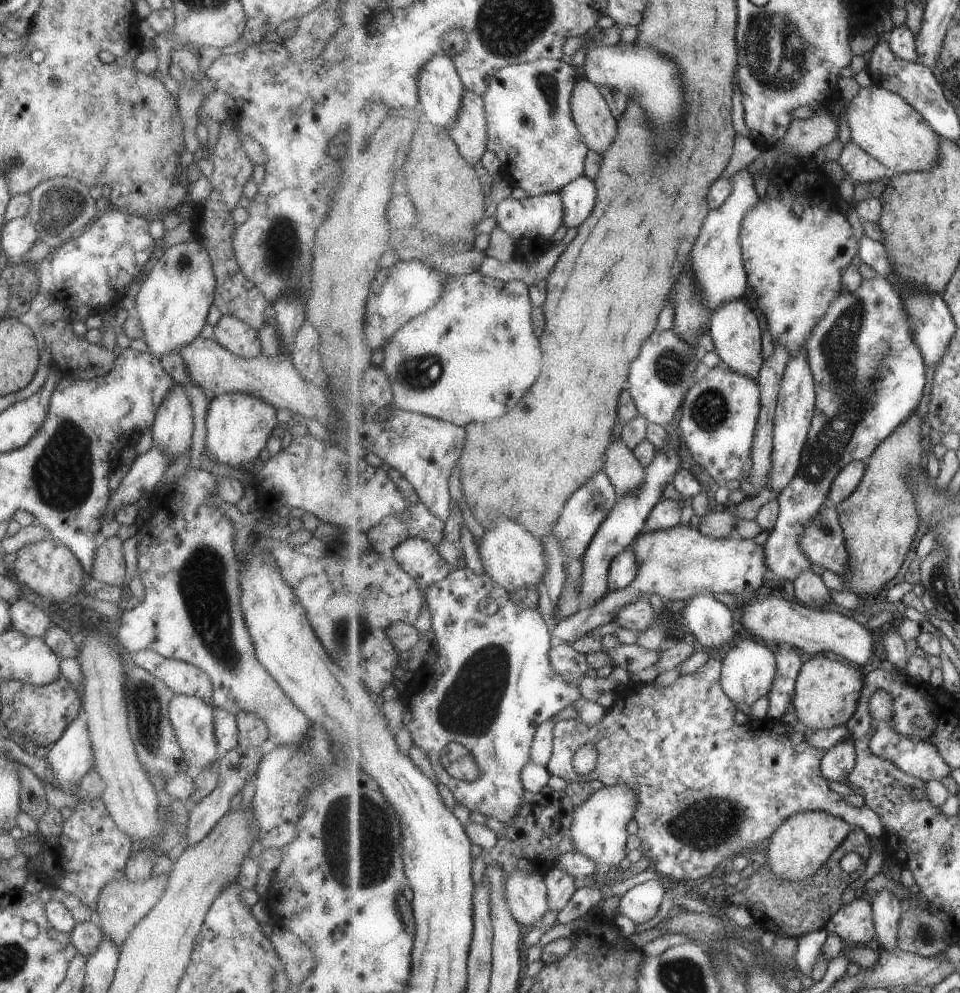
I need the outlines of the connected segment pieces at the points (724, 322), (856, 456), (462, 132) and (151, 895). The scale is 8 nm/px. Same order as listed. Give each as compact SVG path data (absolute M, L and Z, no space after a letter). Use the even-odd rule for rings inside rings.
M738 299L724 305L713 314L711 331L713 332L722 364L750 378L759 380L762 369L765 368L765 349L762 342L762 324L758 318L759 312L746 299Z
M884 276L865 279L861 289L854 293L848 289L843 291L810 336L808 354L814 374L818 378L813 428L810 431L809 444L805 448L801 472L793 480L793 484L784 489L778 497L781 502L781 515L765 544L771 586L780 585L781 588L790 580L796 582L801 574L811 569L815 563L803 549L803 537L807 525L828 508L829 496L838 475L852 461L868 461L898 426L918 410L924 398L928 372L925 354L916 342L903 294L892 280Z
M467 91L464 102L459 121L450 130L462 147L467 162L475 167L482 164L489 149L489 114L485 98L475 92Z
M153 875L148 880L133 883L125 878L107 882L98 895L95 906L98 916L102 919L101 931L103 936L110 939L120 950L123 942L129 937L131 930L156 906L164 896L168 875Z

